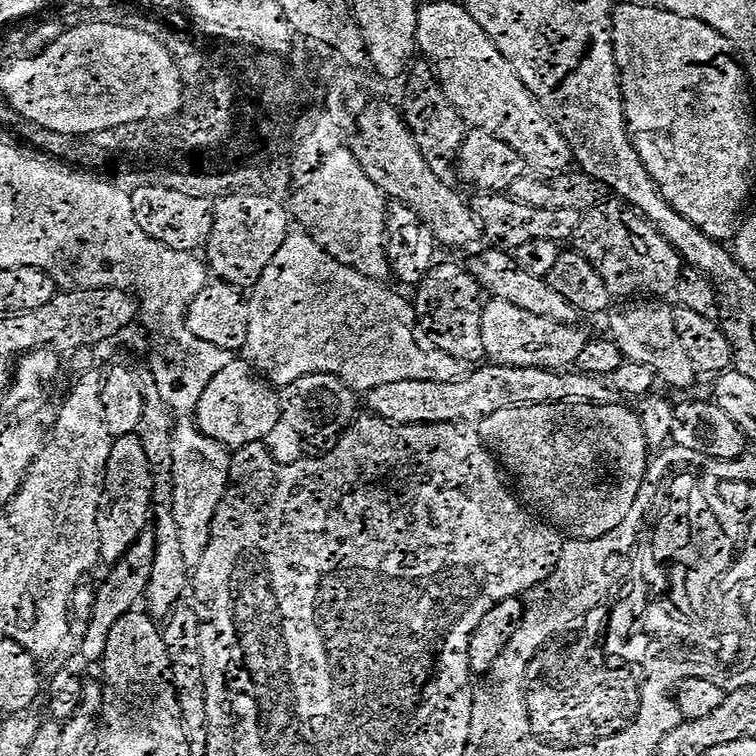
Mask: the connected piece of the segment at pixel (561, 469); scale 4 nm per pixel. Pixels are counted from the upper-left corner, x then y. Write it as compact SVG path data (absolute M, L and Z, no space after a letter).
M580 402L575 406L543 404L498 410L498 414L490 414L490 418L481 420L478 427L489 452L516 475L524 491L523 499L529 505L536 504L541 492L544 501L540 504L539 515L572 540L597 540L613 532L626 514L630 514L630 506L634 506L634 498L638 498L638 490L648 473L650 449L642 434L639 415L615 402L599 406L591 402Z

